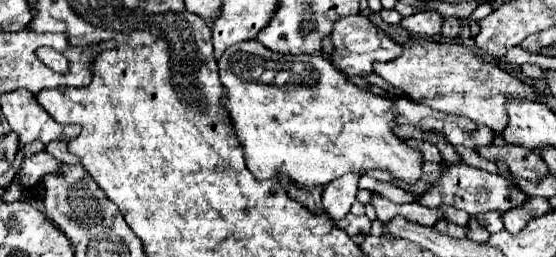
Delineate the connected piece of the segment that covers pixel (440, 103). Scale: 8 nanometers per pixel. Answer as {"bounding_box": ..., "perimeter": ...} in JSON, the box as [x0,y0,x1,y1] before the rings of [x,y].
{"bounding_box":[373,40,539,132],"perimeter":[[[413,40],[403,44],[403,56],[393,62],[373,64],[373,70],[387,80],[391,86],[407,92],[413,100],[457,116],[469,116],[477,124],[485,124],[493,132],[501,132],[509,124],[507,100],[509,98],[527,98],[537,100],[539,92],[529,82],[521,82],[499,66],[485,62],[473,50],[435,40]]]}

